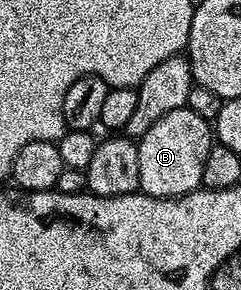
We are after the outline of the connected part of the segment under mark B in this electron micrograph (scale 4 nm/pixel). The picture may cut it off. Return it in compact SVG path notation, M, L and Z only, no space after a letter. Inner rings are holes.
M185 105L161 116L161 120L157 120L157 124L153 124L153 128L138 139L138 144L141 156L140 191L154 198L185 196L203 185L205 159L213 145L213 126Z

